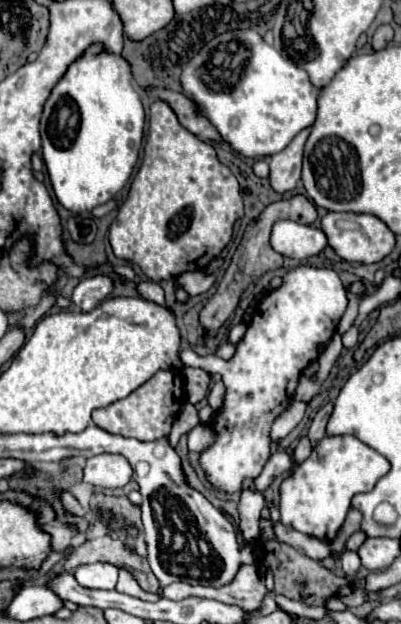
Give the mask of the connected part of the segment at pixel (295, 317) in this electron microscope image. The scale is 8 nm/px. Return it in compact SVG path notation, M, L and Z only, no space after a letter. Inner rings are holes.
M302 265L288 271L282 279L284 285L270 291L258 305L230 361L216 355L198 357L190 349L180 353L184 365L220 373L226 385L224 411L212 419L216 443L200 457L210 483L226 493L240 491L246 479L256 479L262 473L270 457L272 441L268 433L274 419L292 401L302 371L324 351L348 307L348 291L334 269Z

